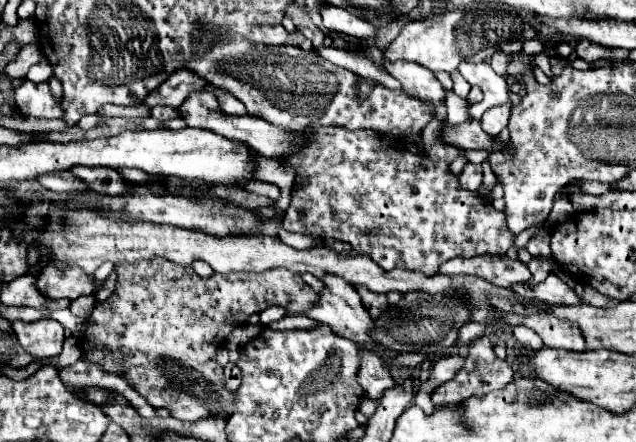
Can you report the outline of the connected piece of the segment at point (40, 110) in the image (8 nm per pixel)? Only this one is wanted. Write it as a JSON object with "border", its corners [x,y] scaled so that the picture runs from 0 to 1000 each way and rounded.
{"border":[[[44,179],[25,201],[25,247],[50,265],[97,265],[97,242],[85,229],[75,188],[47,188]]]}

